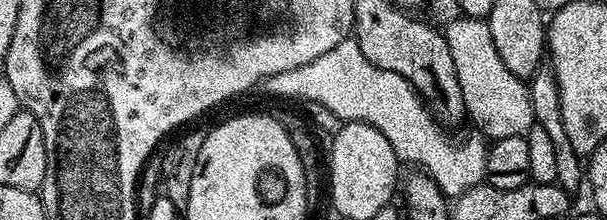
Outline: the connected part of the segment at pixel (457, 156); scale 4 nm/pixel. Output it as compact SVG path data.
M354 38L342 40L336 48L328 50L327 54L322 54L320 58L308 62L305 66L298 66L297 69L288 70L283 74L272 75L263 81L262 86L268 93L276 96L302 98L307 103L320 103L339 116L343 122L362 121L364 124L374 126L375 129L382 130L386 134L386 140L394 147L397 159L406 164L407 162L416 164L412 166L427 172L449 198L460 196L466 190L472 189L474 185L485 181L487 143L476 134L449 137L447 134L449 131L432 115L431 109L421 100L413 87L400 74L374 66L362 53L361 47Z

